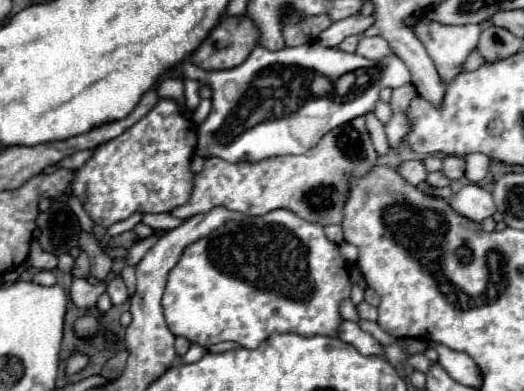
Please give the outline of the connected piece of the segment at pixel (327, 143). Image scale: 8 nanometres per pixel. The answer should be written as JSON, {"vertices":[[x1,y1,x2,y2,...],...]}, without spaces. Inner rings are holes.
{"vertices":[[353,118,351,122,327,132,311,150,293,156,275,156,261,162,227,162,223,158,207,158,205,168,195,176,195,188,187,204,175,208,171,214,185,220,187,216,209,212,215,204,223,204,231,210,263,216,275,208,293,210,297,216,327,224,341,224,343,200,347,200,345,174,363,176,377,164,377,154,371,144,371,136,365,128,365,118]]}

